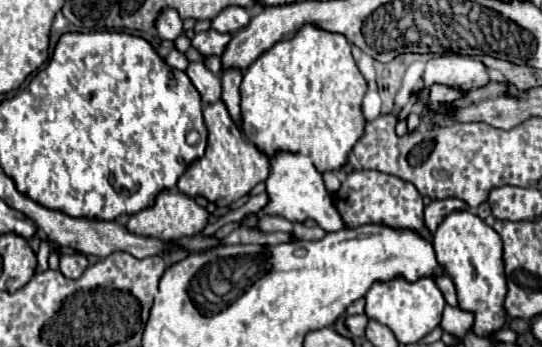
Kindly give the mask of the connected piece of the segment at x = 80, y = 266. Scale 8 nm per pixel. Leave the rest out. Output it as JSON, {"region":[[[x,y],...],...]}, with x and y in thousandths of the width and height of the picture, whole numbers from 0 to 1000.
{"region":[[[114,732],[111,738],[111,784],[122,795],[122,801],[133,801],[133,807],[144,807],[151,795],[151,784],[159,778],[162,767],[162,749],[155,732]]]}

